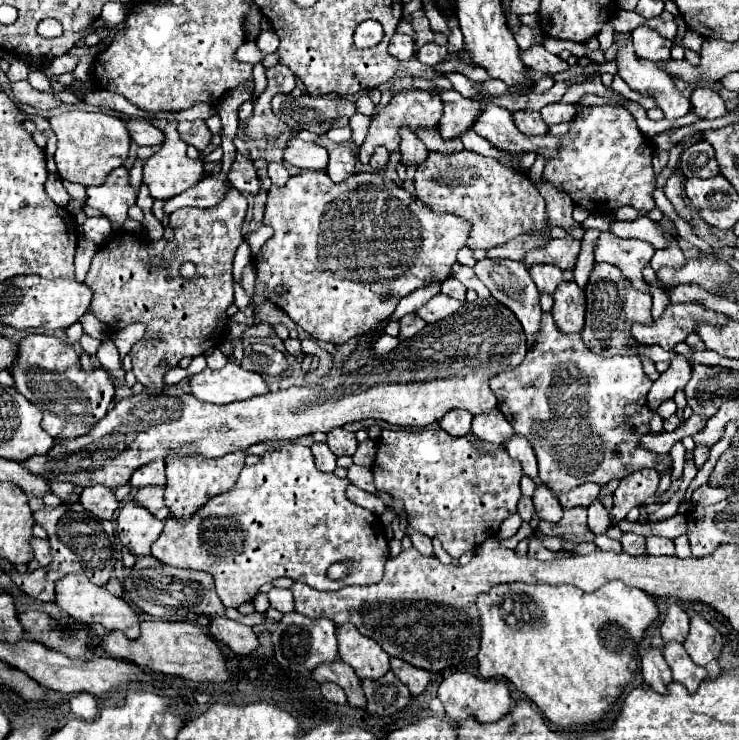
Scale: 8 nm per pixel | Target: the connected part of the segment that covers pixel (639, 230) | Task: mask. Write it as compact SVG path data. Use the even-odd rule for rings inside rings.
M638 217L636 221L624 223L624 221L612 221L610 231L618 237L626 237L626 239L644 239L648 243L652 243L656 249L664 249L666 247L666 239L660 233L660 229L648 219L648 217Z

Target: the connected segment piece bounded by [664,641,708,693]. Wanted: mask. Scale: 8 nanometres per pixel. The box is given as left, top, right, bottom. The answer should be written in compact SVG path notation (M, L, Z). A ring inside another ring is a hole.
M670 641L664 645L664 659L672 669L674 681L680 681L682 685L686 685L690 693L694 693L700 681L704 681L704 677L708 675L704 667L692 663L692 659L688 657L688 653L678 641Z

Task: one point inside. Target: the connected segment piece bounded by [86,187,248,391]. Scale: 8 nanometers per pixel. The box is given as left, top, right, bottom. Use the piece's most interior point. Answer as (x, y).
(133, 280)

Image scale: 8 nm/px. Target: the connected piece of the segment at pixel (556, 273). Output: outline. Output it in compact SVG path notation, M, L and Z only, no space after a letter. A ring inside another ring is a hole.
M532 265L530 277L534 279L538 291L546 291L546 293L554 293L556 285L562 281L562 269L556 265Z

